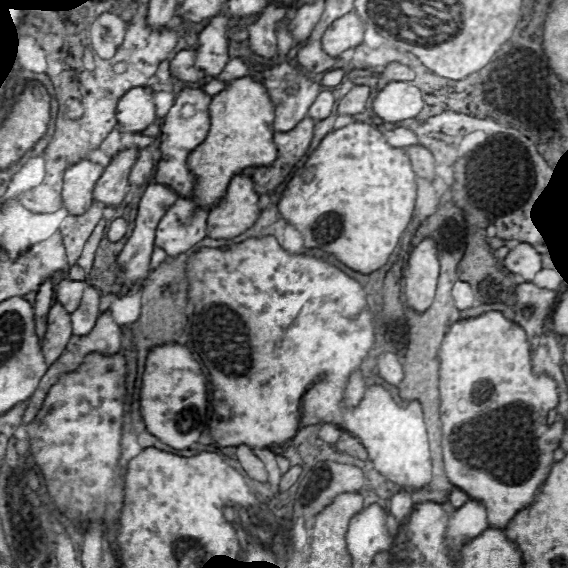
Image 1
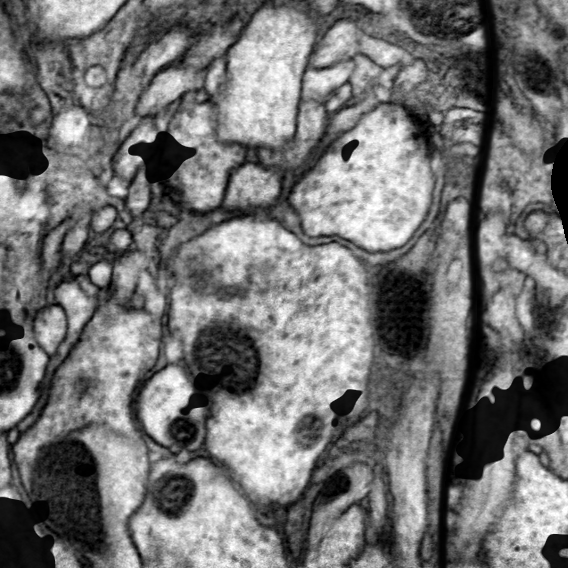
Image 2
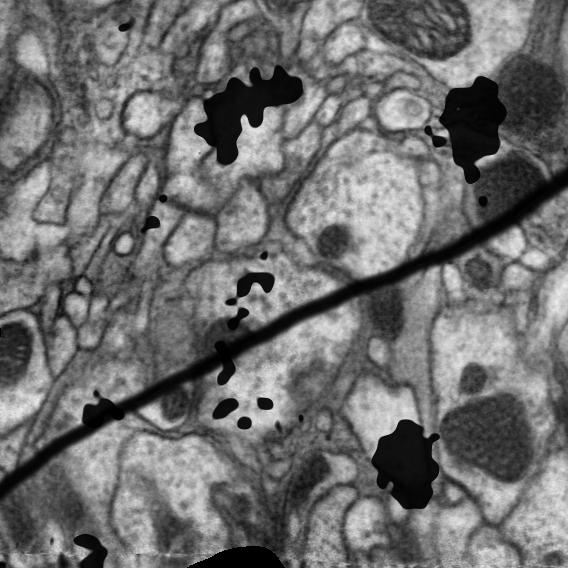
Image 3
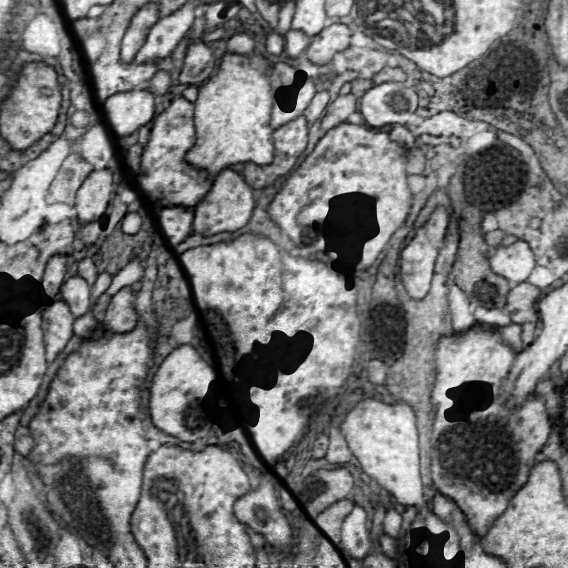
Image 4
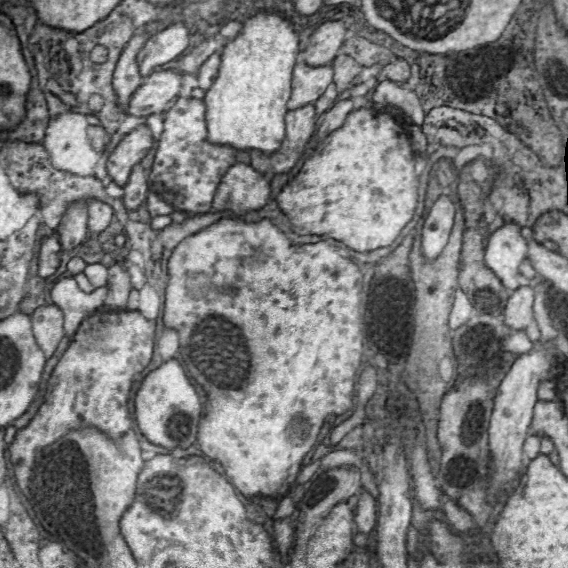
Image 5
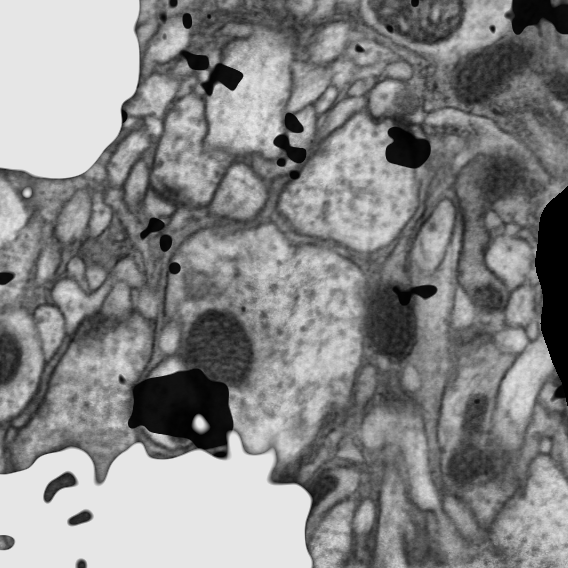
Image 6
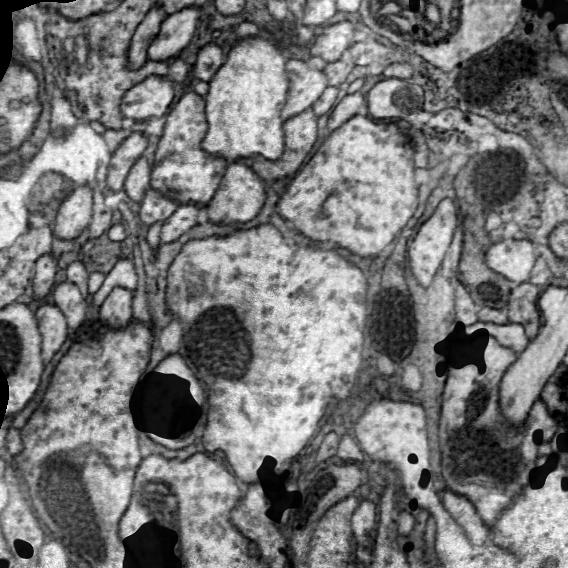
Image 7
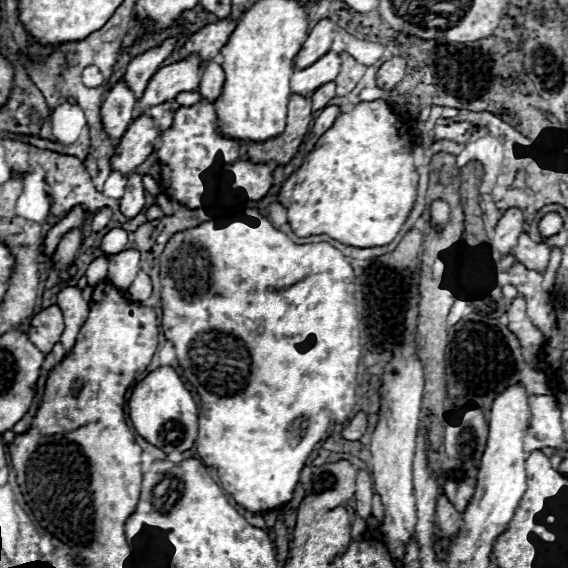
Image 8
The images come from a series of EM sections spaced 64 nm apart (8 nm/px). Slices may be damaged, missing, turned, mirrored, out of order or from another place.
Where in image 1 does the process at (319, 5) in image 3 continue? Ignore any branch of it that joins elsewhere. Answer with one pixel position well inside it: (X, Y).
(301, 27)

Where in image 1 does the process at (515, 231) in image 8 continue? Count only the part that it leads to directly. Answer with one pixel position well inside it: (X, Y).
(524, 260)

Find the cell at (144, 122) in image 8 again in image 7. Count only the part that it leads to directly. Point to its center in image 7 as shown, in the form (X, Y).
(132, 149)

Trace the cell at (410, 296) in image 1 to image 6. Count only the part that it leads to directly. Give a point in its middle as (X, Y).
(434, 236)

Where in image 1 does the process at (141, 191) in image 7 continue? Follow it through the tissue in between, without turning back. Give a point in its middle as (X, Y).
(143, 169)

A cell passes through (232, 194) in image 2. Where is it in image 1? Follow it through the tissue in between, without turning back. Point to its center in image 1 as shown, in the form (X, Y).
(240, 211)

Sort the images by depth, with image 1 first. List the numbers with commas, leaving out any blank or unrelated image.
1, 3, 4, 7, 6, 5, 2, 8

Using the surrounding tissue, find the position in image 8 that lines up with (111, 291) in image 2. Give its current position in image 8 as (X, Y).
(107, 291)

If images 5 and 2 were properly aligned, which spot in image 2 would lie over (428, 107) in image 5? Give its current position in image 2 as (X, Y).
(446, 109)

